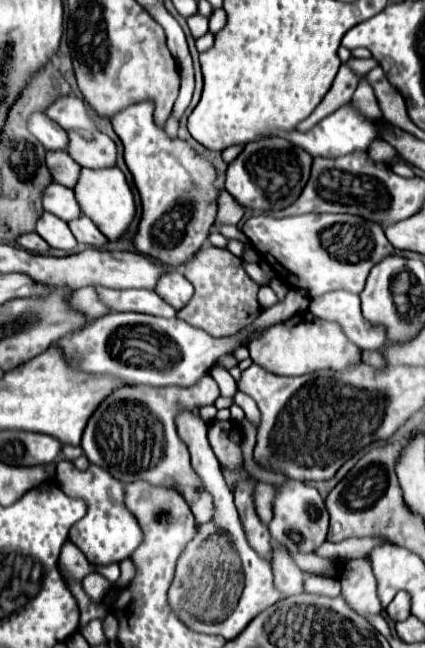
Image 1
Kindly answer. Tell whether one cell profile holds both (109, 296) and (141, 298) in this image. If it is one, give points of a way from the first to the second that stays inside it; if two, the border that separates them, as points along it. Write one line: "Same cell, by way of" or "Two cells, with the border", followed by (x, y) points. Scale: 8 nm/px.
Same cell, by way of (121, 305)

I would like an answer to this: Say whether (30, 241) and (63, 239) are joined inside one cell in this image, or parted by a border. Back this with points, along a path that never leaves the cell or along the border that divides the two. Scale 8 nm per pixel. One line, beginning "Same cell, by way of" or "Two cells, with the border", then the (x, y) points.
Two cells, with the border (35, 232), (51, 247)

